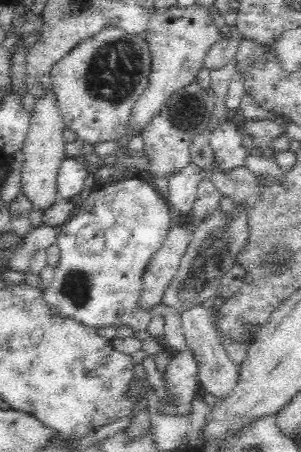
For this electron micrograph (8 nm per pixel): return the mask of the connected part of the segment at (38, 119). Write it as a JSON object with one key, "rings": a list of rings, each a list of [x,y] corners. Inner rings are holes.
{"rings":[[[52,92],[35,100],[34,112],[31,114],[30,128],[23,147],[25,160],[20,170],[21,191],[31,203],[31,213],[36,225],[43,224],[38,220],[59,202],[57,180],[61,164],[68,158],[64,151],[63,136],[66,133],[58,108],[54,103]]]}

